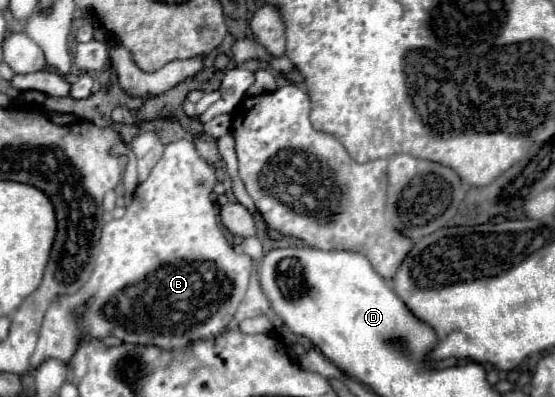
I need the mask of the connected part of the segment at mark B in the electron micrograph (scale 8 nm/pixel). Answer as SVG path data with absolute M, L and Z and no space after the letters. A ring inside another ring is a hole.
M181 139L165 145L163 157L153 167L151 175L137 187L133 203L127 207L127 213L121 219L113 219L103 227L95 269L91 273L91 279L79 289L81 293L77 291L73 295L59 295L49 305L35 355L31 357L31 369L35 369L35 363L41 363L49 357L63 359L63 363L67 363L75 351L77 341L83 337L83 331L95 335L95 339L115 335L123 341L131 341L129 337L133 337L137 343L145 343L145 335L151 333L181 337L183 331L187 333L193 327L213 319L225 303L237 309L249 287L253 259L245 253L235 253L221 231L219 211L209 197L213 187L217 185L215 171L217 167L199 155L191 139ZM87 299L93 301L85 315L81 319L73 317L79 301Z

